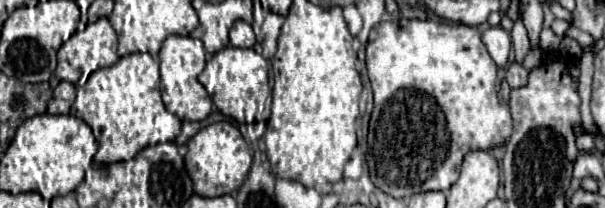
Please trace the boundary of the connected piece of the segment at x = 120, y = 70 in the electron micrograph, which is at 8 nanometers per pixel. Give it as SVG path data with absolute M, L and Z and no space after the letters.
M128 54L114 66L90 74L88 82L78 88L70 114L82 118L92 128L98 142L98 152L94 156L96 162L112 164L130 160L148 144L176 140L182 120L166 112L158 90L160 66L150 54Z

